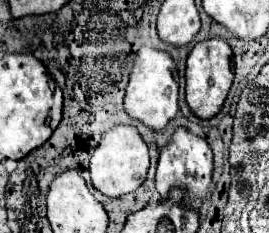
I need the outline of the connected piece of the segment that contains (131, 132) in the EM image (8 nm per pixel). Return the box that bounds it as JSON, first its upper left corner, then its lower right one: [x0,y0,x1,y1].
[89,124,149,198]

